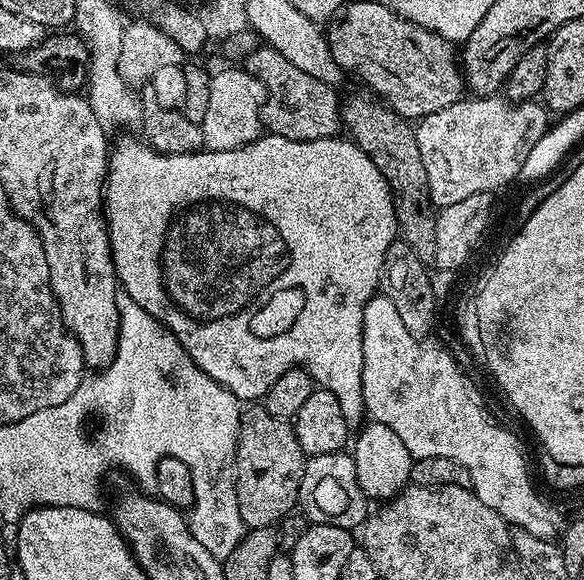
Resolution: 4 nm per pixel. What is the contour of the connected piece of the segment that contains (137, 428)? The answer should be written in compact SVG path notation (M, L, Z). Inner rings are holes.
M121 295L117 299L117 307L119 308L119 342L117 343L115 357L110 365L102 371L95 371L84 376L83 382L77 387L77 391L73 391L73 395L69 399L65 399L65 403L59 405L59 507L98 510L99 504L103 501L103 476L114 465L128 469L137 480L143 481L146 477L148 480L154 474L155 464L159 462L161 457L176 457L181 459L181 463L185 463L185 467L189 467L193 479L195 502L189 506L189 524L193 539L197 539L197 543L201 543L201 547L205 547L205 551L209 551L209 555L226 559L233 551L233 547L237 547L237 543L241 543L245 532L241 511L239 510L237 491L235 490L235 444L239 434L241 402L224 385L217 384L213 378L201 372L193 363L191 356L181 347L181 343L153 315L149 315L149 311L145 311L145 307L133 303L133 299L126 295ZM90 417L96 417L97 420L103 421L103 425L97 426L95 433L87 434L87 420Z

